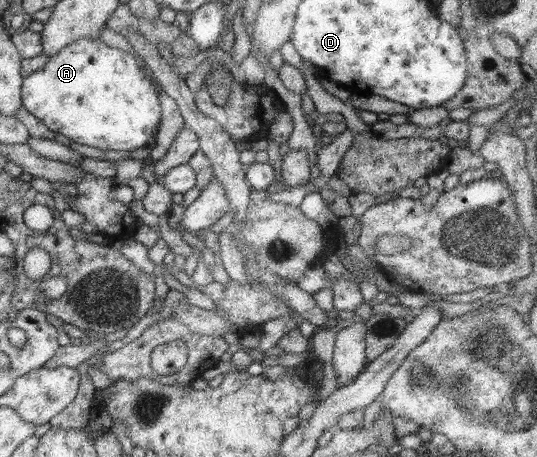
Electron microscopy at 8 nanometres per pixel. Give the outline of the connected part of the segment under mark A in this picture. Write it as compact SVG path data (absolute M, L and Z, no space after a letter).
M82 38L75 40L72 44L66 45L66 48L50 57L50 60L42 66L42 68L23 78L21 90L21 106L23 106L30 114L39 118L50 130L53 130L59 138L66 142L78 142L78 144L86 144L92 148L100 148L100 150L124 150L133 151L147 144L150 138L155 137L160 124L160 105L158 102L158 91L154 83L146 76L146 73L140 69L137 60L133 54L126 50L118 48L110 48L100 39L92 40L91 38Z

